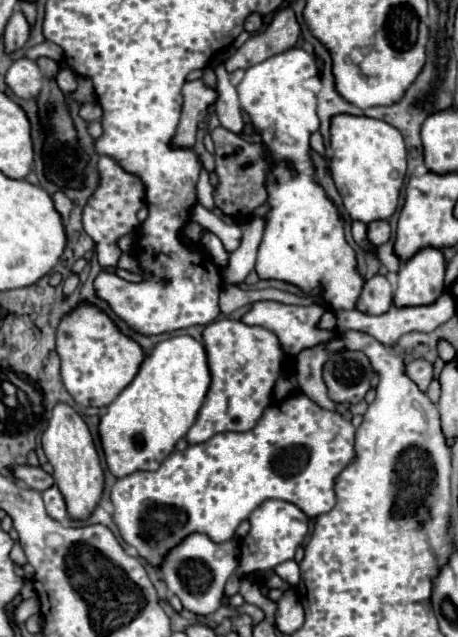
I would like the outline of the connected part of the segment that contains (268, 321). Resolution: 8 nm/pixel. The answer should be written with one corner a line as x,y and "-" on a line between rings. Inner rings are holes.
256,302
252,306
252,310
242,318
242,322
250,324
250,326
264,326
264,328
272,330
280,338
280,344
282,344
284,352
288,354
288,360
286,360
286,368
288,368
294,364
294,356
300,350
310,348
310,346
334,336
334,332
326,332
326,330
316,328
316,322
322,316
322,312
324,312
324,308
316,306
316,304
312,304
312,306
286,306
286,304
278,304
278,302

